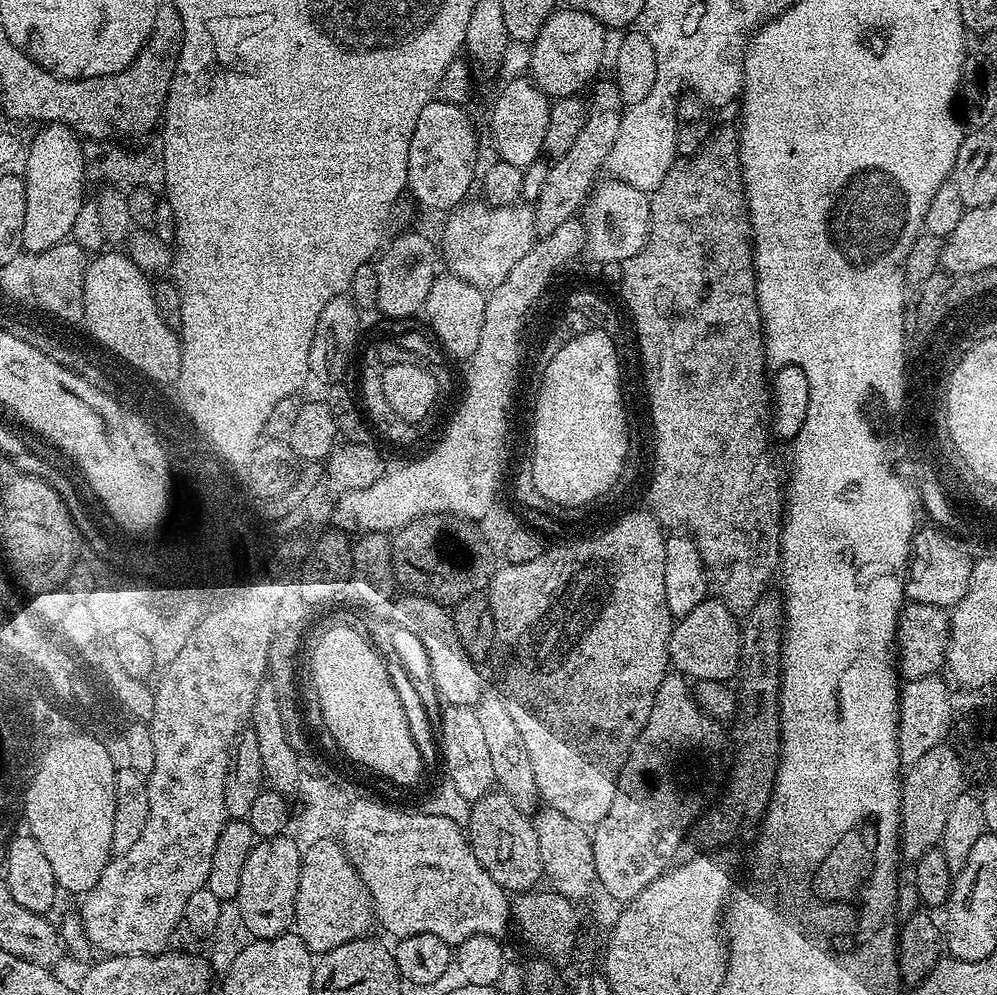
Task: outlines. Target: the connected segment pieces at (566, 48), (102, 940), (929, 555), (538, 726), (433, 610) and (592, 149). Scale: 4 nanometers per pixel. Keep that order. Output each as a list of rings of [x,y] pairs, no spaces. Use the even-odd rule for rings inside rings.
[[[567,6],[553,11],[552,15],[548,17],[548,21],[542,26],[542,30],[530,44],[530,48],[532,48],[532,74],[530,76],[536,87],[549,98],[575,96],[583,93],[583,88],[587,89],[601,75],[599,72],[600,63],[604,60],[604,35],[606,35],[604,25],[590,14]]]
[[[148,784],[148,793],[150,794],[150,818],[146,818],[146,830],[142,830],[142,838],[138,838],[138,843],[125,856],[117,856],[108,861],[103,874],[98,878],[96,887],[83,897],[84,905],[78,908],[78,913],[84,921],[84,933],[93,949],[100,954],[107,954],[108,956],[154,956],[163,953],[169,947],[168,939],[171,938],[172,931],[176,927],[181,927],[186,902],[189,900],[190,894],[194,894],[194,890],[205,887],[208,883],[210,858],[214,854],[218,834],[222,834],[224,825],[229,819],[226,802],[220,802],[220,806],[216,806],[214,810],[212,808],[204,810],[204,808],[208,808],[208,804],[216,804],[216,802],[202,802],[202,794],[196,794],[196,788],[192,788],[192,790],[160,790],[158,784]]]
[[[921,527],[912,538],[912,554],[904,581],[905,597],[913,604],[929,604],[951,610],[966,594],[972,577],[973,557],[963,547],[959,548],[944,528]]]
[[[628,516],[620,528],[612,528],[608,536],[600,536],[600,540],[586,542],[575,538],[569,544],[553,543],[539,558],[530,562],[517,564],[505,563],[492,573],[491,583],[486,588],[486,595],[494,614],[494,661],[496,660],[495,687],[500,689],[506,702],[506,710],[510,710],[514,723],[526,741],[526,751],[530,754],[530,763],[534,765],[534,782],[538,782],[540,799],[547,807],[566,814],[566,818],[574,818],[574,822],[585,826],[595,826],[606,818],[606,810],[610,810],[610,802],[614,802],[616,787],[619,785],[620,770],[627,760],[628,752],[635,740],[642,734],[650,717],[654,698],[658,694],[658,686],[662,686],[665,676],[670,672],[668,643],[672,633],[674,618],[670,614],[670,606],[666,606],[666,532],[656,532],[656,524],[648,520],[648,516]]]
[[[411,594],[401,595],[396,604],[396,621],[399,627],[410,630],[422,642],[430,658],[430,668],[433,671],[434,685],[437,694],[445,705],[459,704],[474,706],[480,701],[480,694],[484,691],[485,681],[480,681],[477,661],[471,660],[462,650],[458,642],[458,634],[454,630],[452,613],[445,605],[434,602],[425,596]]]
[[[610,78],[604,79],[599,79],[591,89],[593,92],[588,98],[587,122],[575,138],[574,145],[551,163],[546,178],[539,183],[538,198],[532,206],[537,235],[548,235],[577,215],[576,212],[583,207],[597,181],[598,170],[601,171],[607,163],[614,139],[618,136],[624,105],[616,82]]]

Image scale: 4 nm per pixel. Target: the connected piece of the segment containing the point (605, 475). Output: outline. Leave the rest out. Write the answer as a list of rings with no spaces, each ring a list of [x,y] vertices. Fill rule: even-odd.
[[[578,336],[574,338],[574,342],[566,342],[566,346],[562,346],[562,350],[558,350],[558,354],[549,359],[536,396],[535,420],[532,421],[531,431],[534,486],[546,499],[551,502],[575,504],[577,501],[588,500],[588,497],[600,493],[613,482],[613,477],[618,471],[618,454],[623,455],[625,451],[624,440],[621,437],[624,432],[624,420],[620,420],[620,392],[616,392],[616,356],[612,356],[612,344],[608,344],[605,336]]]

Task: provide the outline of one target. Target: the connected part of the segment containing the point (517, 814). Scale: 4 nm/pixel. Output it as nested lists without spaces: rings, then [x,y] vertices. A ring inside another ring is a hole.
[[[499,790],[486,793],[471,807],[472,813],[466,825],[466,835],[468,843],[471,844],[486,874],[490,874],[490,878],[494,878],[494,882],[498,882],[498,886],[502,886],[509,894],[529,892],[535,889],[544,880],[544,867],[542,866],[542,853],[538,851],[538,834],[533,817],[527,812],[518,810],[518,806],[514,806],[514,802],[510,802],[510,798],[506,798],[506,794]]]

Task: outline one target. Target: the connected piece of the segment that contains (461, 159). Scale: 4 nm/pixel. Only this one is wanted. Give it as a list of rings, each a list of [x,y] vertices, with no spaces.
[[[433,98],[422,109],[422,115],[418,117],[418,122],[414,126],[414,134],[410,138],[407,191],[419,207],[421,204],[424,208],[437,208],[441,214],[444,214],[465,203],[469,195],[467,192],[471,190],[472,179],[476,176],[476,128],[464,111],[465,109],[459,104]]]

